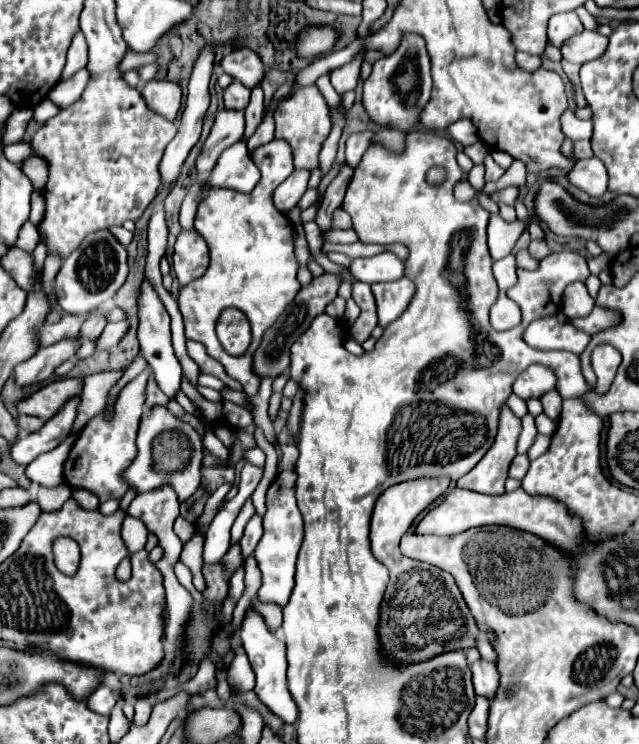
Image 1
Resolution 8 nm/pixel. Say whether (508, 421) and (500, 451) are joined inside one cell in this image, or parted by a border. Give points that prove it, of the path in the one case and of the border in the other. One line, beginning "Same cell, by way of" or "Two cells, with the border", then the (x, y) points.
Same cell, by way of (507, 446)

